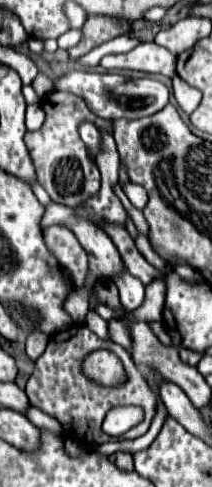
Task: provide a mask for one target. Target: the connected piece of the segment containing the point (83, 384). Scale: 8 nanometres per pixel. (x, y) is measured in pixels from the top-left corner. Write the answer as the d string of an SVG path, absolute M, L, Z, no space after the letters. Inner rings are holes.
M71 326L69 330L63 330L61 334L51 336L45 352L41 354L41 358L35 362L35 370L31 374L31 378L27 380L27 398L31 400L33 406L41 408L43 412L51 414L53 418L57 418L61 424L75 424L75 436L85 440L87 436L93 440L89 444L103 444L103 442L121 442L121 440L133 440L143 436L157 412L157 396L153 394L153 390L149 388L147 380L143 378L143 374L137 370L130 353L122 346L114 342L101 340L99 336L95 336L93 332L89 332L85 326L79 326L75 330L75 326ZM99 348L107 348L111 352L115 352L119 356L119 360L125 366L127 372L127 382L117 386L117 388L105 388L99 384L89 382L83 374L81 374L81 360L89 354L89 350L99 350ZM115 406L141 406L145 410L145 420L131 428L129 432L125 432L123 436L109 436L101 430L101 422L105 418L105 414L115 408Z

